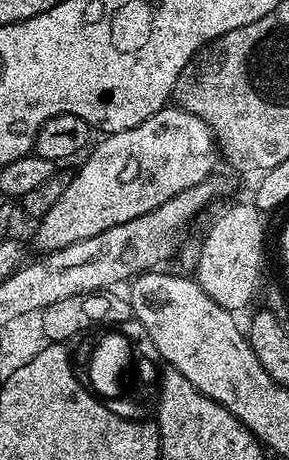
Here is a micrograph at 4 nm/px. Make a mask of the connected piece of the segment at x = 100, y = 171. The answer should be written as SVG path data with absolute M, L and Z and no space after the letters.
M176 104L165 106L147 120L143 120L143 124L127 128L127 132L107 134L100 140L102 142L97 147L94 145L84 155L85 163L78 168L77 175L66 181L63 196L59 196L55 205L36 223L38 251L62 250L67 248L67 244L91 240L91 236L99 236L99 232L115 228L115 224L127 224L127 220L135 220L139 216L149 214L167 204L167 200L179 196L181 192L187 192L201 182L210 181L212 174L209 173L216 168L217 162L219 163L217 143L214 142L213 133L209 131L207 124L203 124L199 116L182 110Z

